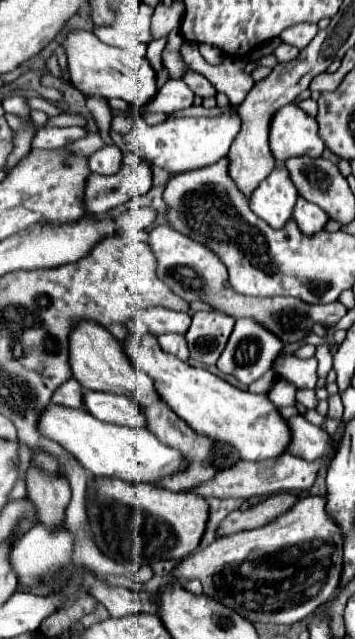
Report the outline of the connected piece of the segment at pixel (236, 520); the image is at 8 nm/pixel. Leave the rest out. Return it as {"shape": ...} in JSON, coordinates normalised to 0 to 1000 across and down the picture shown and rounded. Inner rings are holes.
{"shape":[[[775,773],[718,792],[707,792],[701,798],[679,801],[662,798],[651,804],[639,804],[639,811],[617,820],[606,839],[645,839],[656,833],[679,833],[679,829],[707,829],[707,826],[730,826],[735,820],[752,820],[752,814],[763,814],[769,808],[780,808],[786,801],[797,801],[803,795],[820,795],[837,786],[831,776],[820,773]]]}

